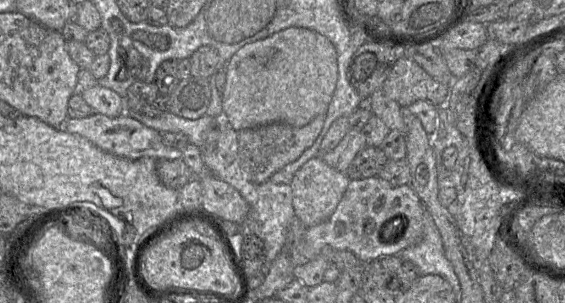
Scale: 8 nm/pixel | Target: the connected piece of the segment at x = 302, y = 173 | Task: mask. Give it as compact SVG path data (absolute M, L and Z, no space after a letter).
M320 156L308 160L295 173L290 184L296 218L306 227L315 226L328 220L340 203L350 180L346 173L330 167Z

